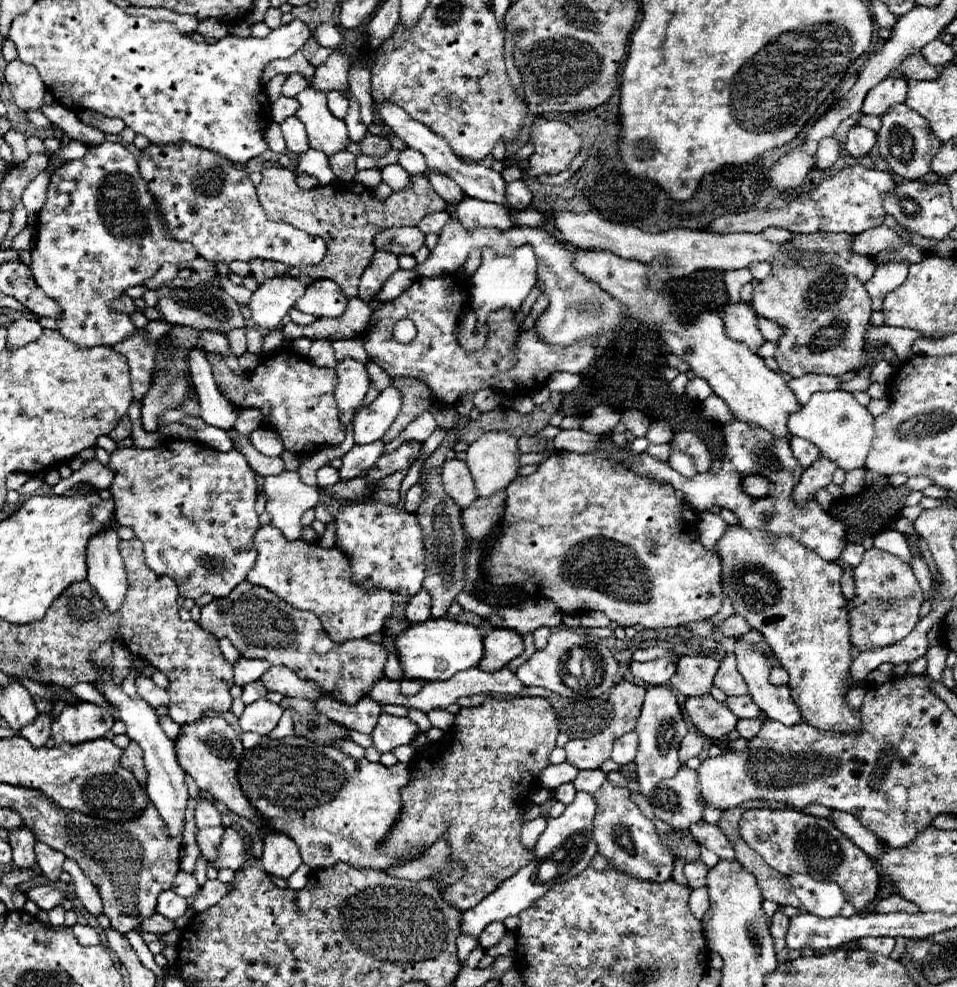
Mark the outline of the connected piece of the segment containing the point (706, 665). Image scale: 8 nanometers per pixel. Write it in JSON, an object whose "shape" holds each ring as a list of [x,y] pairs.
{"shape":[[[681,656],[669,686],[683,696],[701,696],[703,692],[709,692],[719,664],[721,662],[711,656]]]}

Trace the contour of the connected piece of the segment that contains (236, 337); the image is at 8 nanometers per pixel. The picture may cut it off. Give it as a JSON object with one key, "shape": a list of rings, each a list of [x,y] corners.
{"shape":[[[233,330],[227,334],[227,340],[229,340],[229,346],[231,346],[231,352],[235,356],[241,356],[243,352],[247,352],[247,342],[245,342],[245,330]]]}

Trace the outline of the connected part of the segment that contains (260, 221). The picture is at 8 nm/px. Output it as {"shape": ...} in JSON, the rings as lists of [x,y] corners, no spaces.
{"shape":[[[149,144],[141,152],[139,170],[149,192],[159,202],[171,238],[191,242],[197,254],[209,262],[229,264],[233,260],[265,258],[301,266],[317,264],[325,256],[325,242],[319,236],[309,236],[285,222],[269,220],[247,172],[233,168],[229,160],[215,152],[193,144]]]}

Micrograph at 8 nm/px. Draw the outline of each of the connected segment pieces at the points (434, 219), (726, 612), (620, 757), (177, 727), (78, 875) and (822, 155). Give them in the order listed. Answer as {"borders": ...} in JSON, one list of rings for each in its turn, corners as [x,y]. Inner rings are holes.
{"borders":[[[[435,212],[435,214],[429,214],[425,216],[421,222],[419,222],[419,230],[423,234],[439,234],[441,228],[451,220],[451,214],[449,212]]],[[[721,580],[721,588],[722,588],[722,593],[723,593],[722,608],[719,613],[717,613],[716,615],[710,618],[710,621],[712,622],[715,628],[718,627],[721,621],[725,620],[727,617],[734,614],[733,605],[731,603],[731,600],[729,600],[729,597],[725,590],[725,586],[723,586],[723,580]]],[[[635,732],[623,734],[621,738],[615,740],[611,760],[615,760],[617,764],[629,764],[635,758],[635,750],[637,750],[637,734]]],[[[167,716],[165,718],[159,718],[159,722],[161,722],[161,728],[167,732],[167,736],[171,738],[171,740],[177,740],[177,736],[181,734],[181,724],[177,724],[177,722],[173,722],[173,720],[167,720]]],[[[65,860],[63,870],[71,874],[73,884],[75,884],[75,894],[77,894],[77,898],[81,900],[81,904],[83,904],[83,906],[93,914],[93,916],[101,914],[103,908],[101,908],[99,892],[97,892],[97,888],[89,882],[89,878],[81,872],[81,868],[79,868],[73,860]]],[[[827,136],[821,140],[817,148],[817,168],[829,168],[841,154],[841,144],[835,136]]]]}

